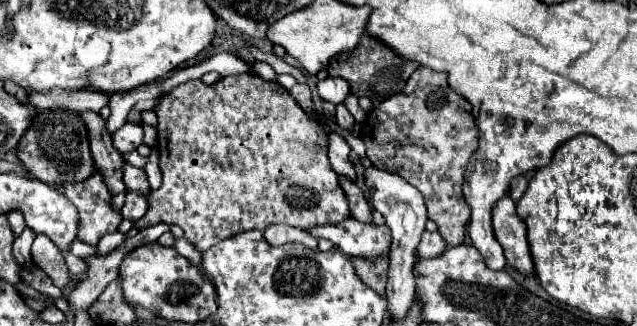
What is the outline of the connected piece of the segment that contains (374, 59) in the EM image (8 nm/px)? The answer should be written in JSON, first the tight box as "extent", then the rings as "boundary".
{"extent":[329,34,419,100],"boundary":[[[363,34],[359,46],[351,52],[343,52],[337,54],[335,58],[331,58],[329,62],[329,76],[341,76],[351,84],[351,90],[357,96],[367,96],[371,100],[385,100],[393,94],[397,94],[399,90],[403,90],[405,82],[409,80],[409,76],[419,68],[417,62],[405,60],[403,56],[395,54],[387,44],[383,44],[379,38],[373,38],[369,34]]]}

